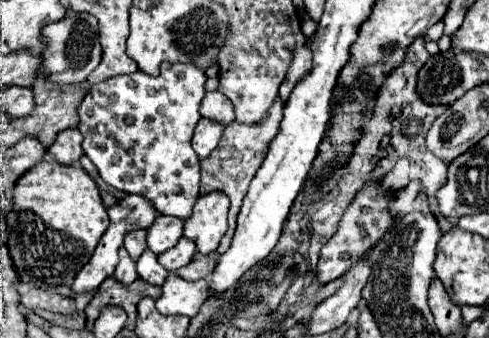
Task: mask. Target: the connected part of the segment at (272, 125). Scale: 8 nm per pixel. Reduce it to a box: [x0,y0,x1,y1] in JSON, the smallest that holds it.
[200,99,284,255]

